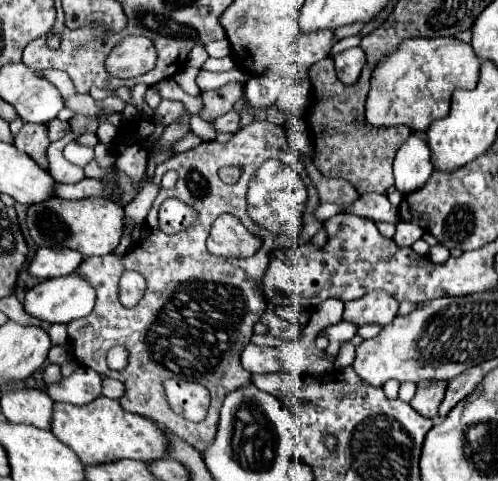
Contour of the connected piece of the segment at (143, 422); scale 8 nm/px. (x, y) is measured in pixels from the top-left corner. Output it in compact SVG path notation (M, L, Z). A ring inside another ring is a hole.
M106 396L92 400L88 406L68 406L56 402L52 432L68 448L72 448L84 464L106 464L124 458L154 462L166 456L170 444L164 430L156 422L124 412L118 400Z

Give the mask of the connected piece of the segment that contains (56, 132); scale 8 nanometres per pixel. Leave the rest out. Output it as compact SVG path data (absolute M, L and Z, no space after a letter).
M52 120L50 124L48 124L48 136L50 136L50 142L56 142L56 140L60 140L66 132L70 132L70 124L68 122L62 122L62 120Z

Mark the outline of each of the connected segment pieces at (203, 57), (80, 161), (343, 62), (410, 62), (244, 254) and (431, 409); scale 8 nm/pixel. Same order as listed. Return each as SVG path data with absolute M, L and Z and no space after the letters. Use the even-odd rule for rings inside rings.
M197 44L189 53L187 65L201 69L202 64L208 59L208 54L203 45Z
M70 142L66 148L64 148L64 158L80 168L84 168L86 164L90 164L94 160L94 148L90 146L82 146L78 142Z
M356 46L356 48L344 50L342 54L338 54L334 58L334 62L336 62L336 74L338 74L340 82L350 86L350 84L354 84L358 80L366 58L364 58L364 52Z
M408 38L372 70L366 120L372 126L406 124L416 132L426 132L434 120L448 114L452 92L456 88L476 88L478 76L480 60L470 44L458 38Z
M222 214L212 224L208 250L222 258L248 258L260 248L260 238L250 234L238 218Z
M422 380L418 384L418 390L416 390L416 396L410 400L410 406L422 414L424 418L438 418L438 406L444 398L444 392L446 392L446 382L442 380Z

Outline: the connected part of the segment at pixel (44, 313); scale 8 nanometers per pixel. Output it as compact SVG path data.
M74 274L50 278L50 280L34 286L32 290L28 290L26 298L24 298L26 314L30 314L42 322L48 322L48 324L68 324L70 320L88 316L92 312L92 308L94 308L92 286L88 286L88 282L84 282L82 278L76 278Z

